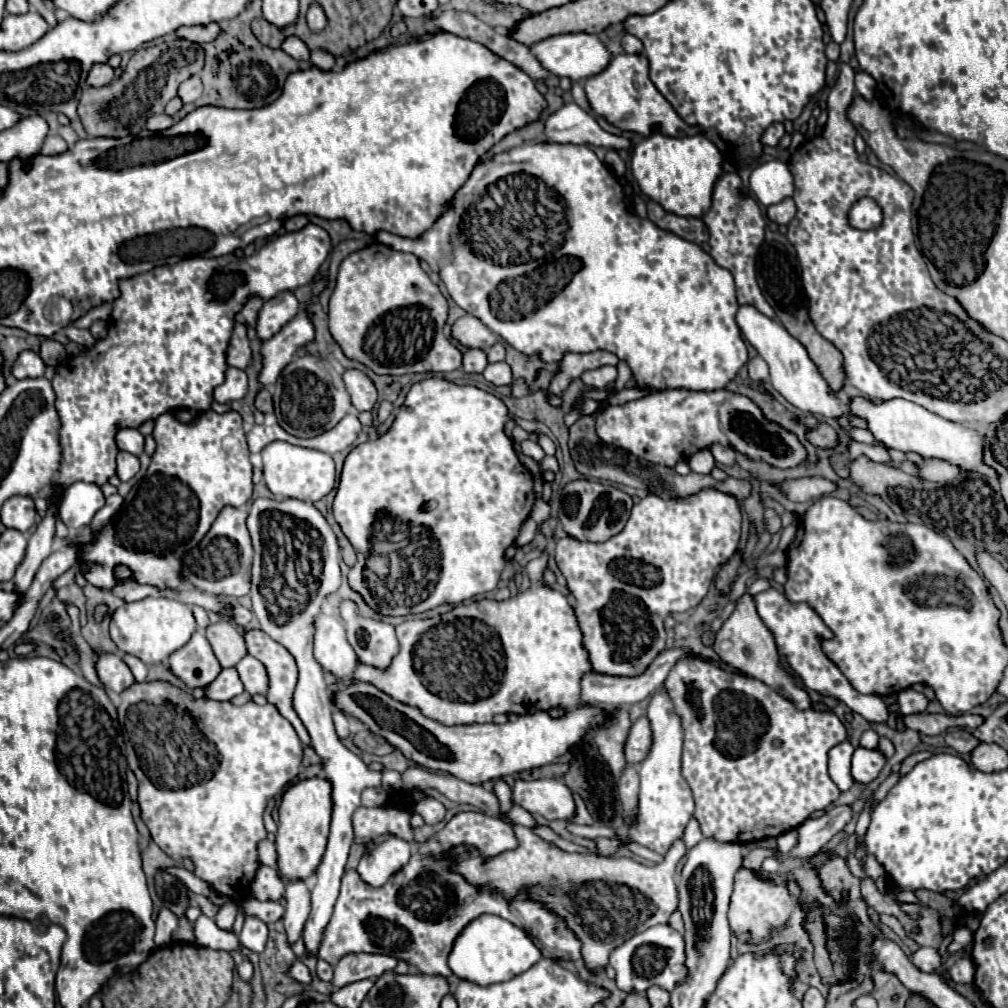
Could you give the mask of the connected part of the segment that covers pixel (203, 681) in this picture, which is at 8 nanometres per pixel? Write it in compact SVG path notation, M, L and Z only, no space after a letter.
M196 631L182 649L172 653L168 665L188 687L206 687L222 669L202 631Z

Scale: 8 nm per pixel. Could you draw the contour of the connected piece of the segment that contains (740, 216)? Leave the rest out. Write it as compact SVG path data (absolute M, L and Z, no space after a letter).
M722 173L714 185L714 195L712 195L712 207L710 211L702 217L708 231L710 231L710 255L714 261L728 269L736 281L736 291L738 291L738 303L740 305L754 305L760 313L766 317L776 319L774 309L768 305L764 299L758 281L756 281L756 253L760 243L764 241L764 219L760 213L758 203L752 197L744 197L740 193L742 181L738 173Z

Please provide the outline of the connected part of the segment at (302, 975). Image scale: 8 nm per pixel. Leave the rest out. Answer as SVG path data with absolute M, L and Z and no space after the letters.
M292 961L290 967L288 967L288 977L300 981L300 983L310 983L310 973L308 973L308 967L302 963L302 961Z

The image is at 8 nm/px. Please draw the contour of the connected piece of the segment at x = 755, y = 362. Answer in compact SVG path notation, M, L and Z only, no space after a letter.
M754 357L748 361L748 373L750 373L750 379L752 381L764 381L768 379L768 365L762 357Z

